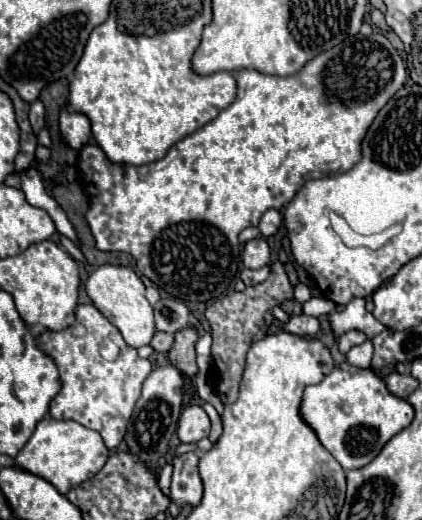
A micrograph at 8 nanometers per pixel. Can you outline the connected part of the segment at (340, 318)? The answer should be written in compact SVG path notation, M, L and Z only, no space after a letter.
M355 298L345 306L345 310L333 312L329 316L329 322L331 322L331 330L335 336L343 336L350 330L359 330L371 340L373 336L385 329L385 326L377 321L371 312L365 310L364 298Z

